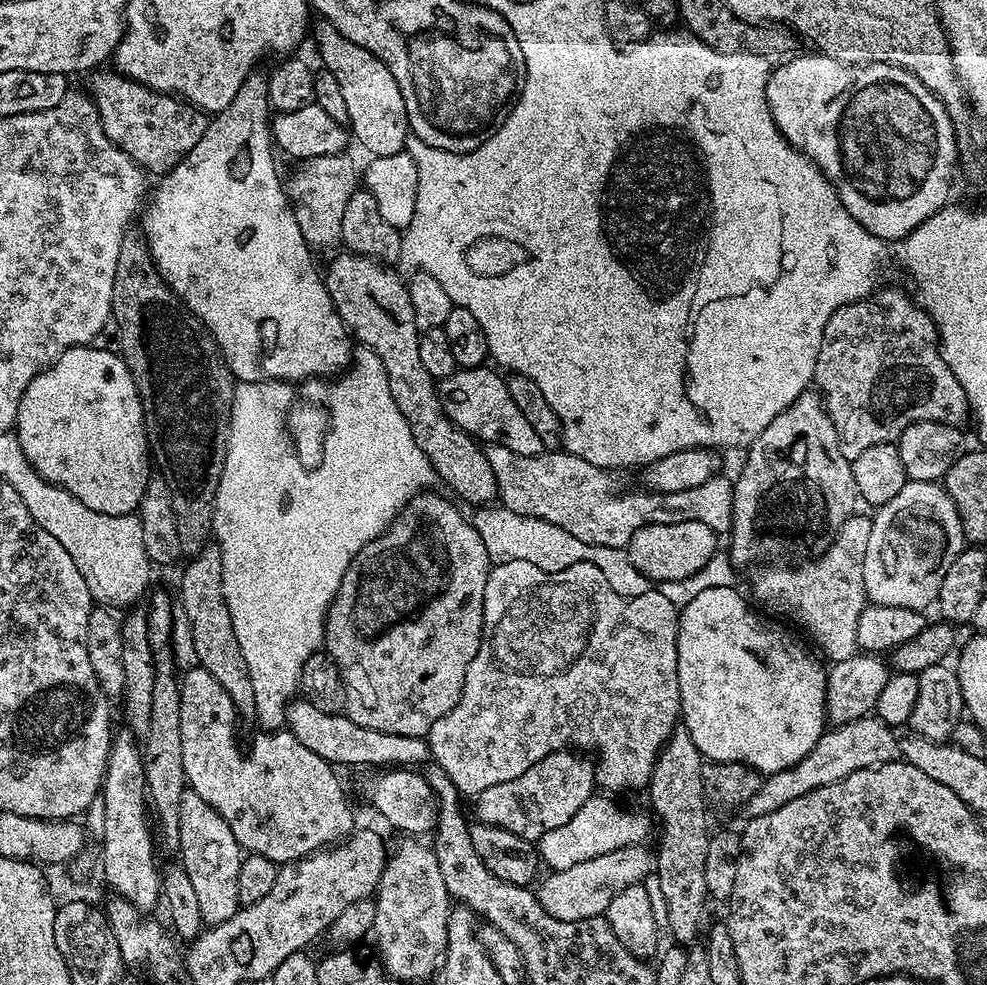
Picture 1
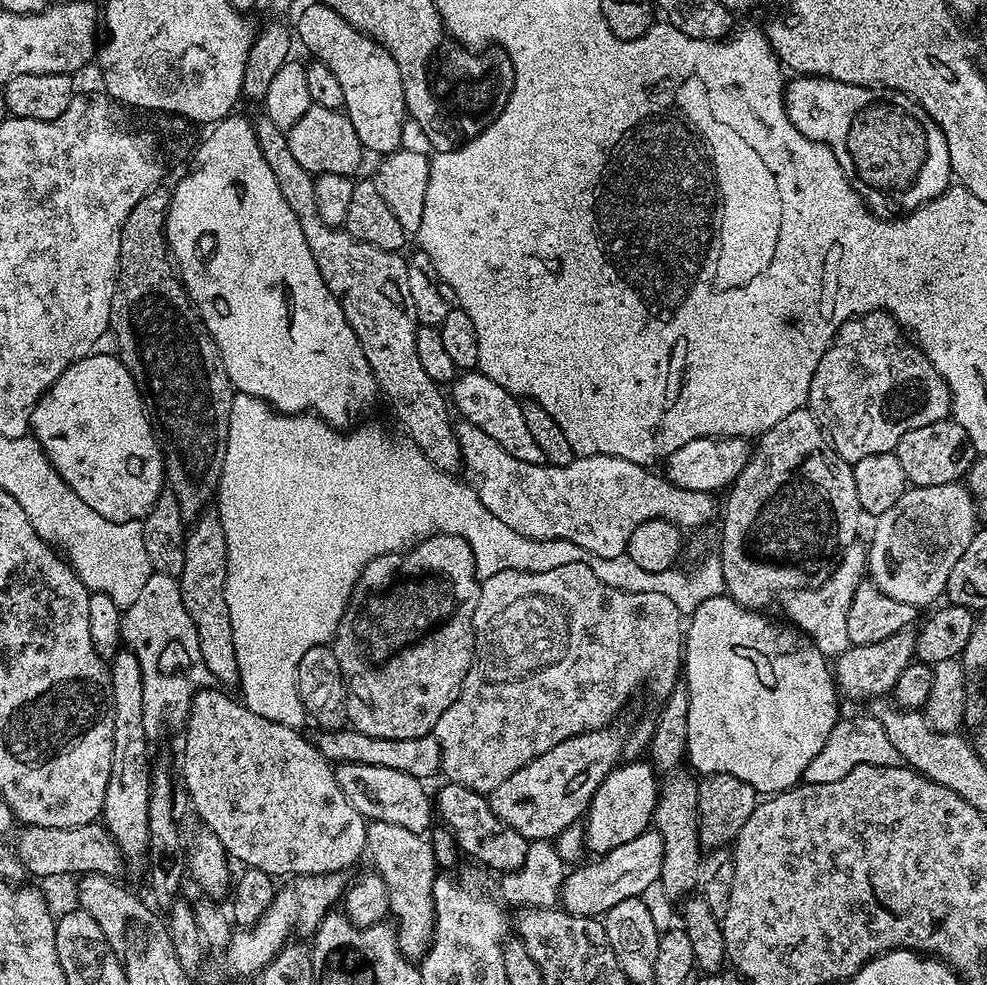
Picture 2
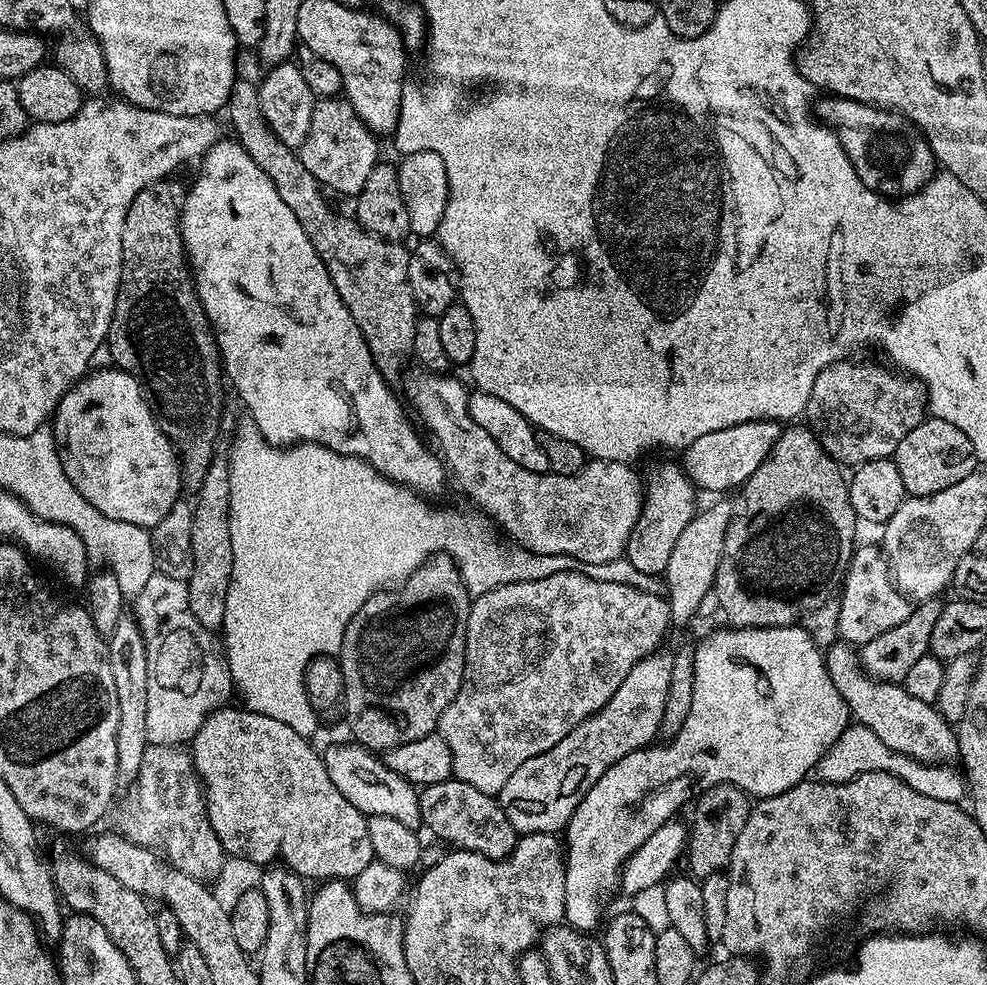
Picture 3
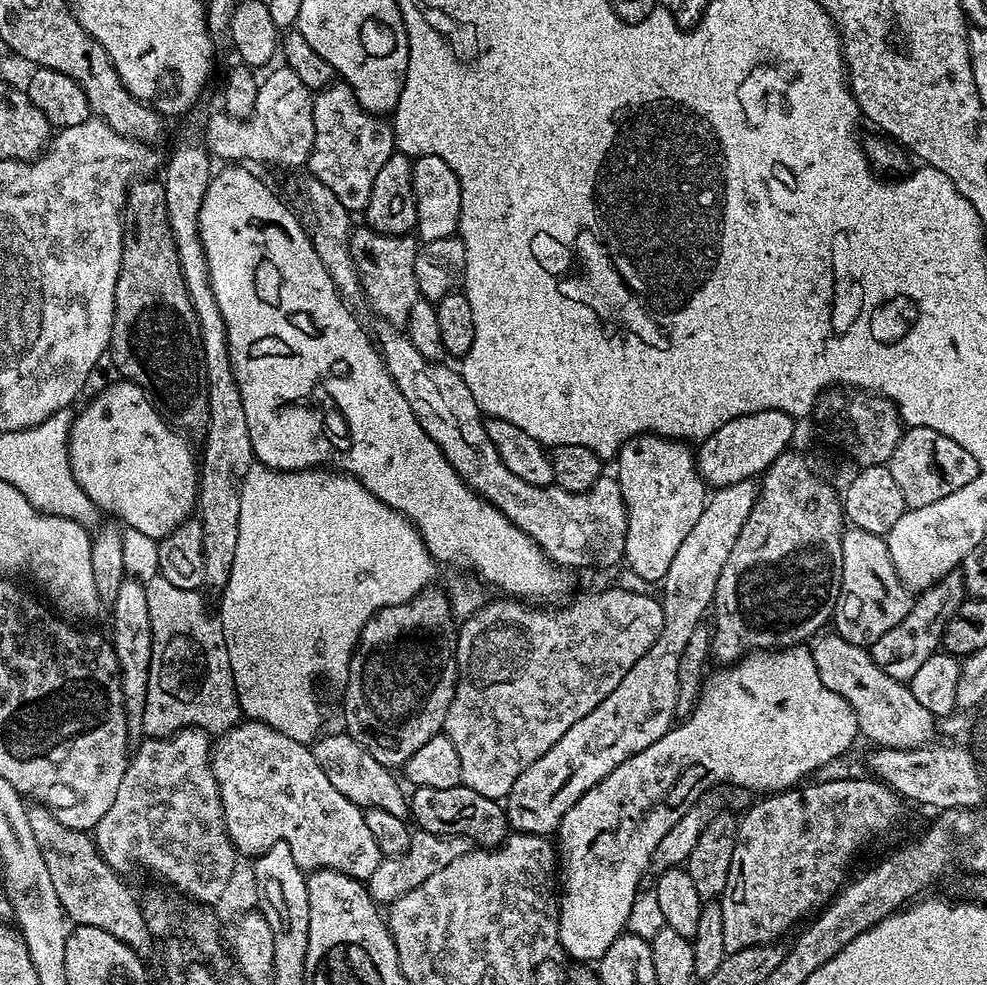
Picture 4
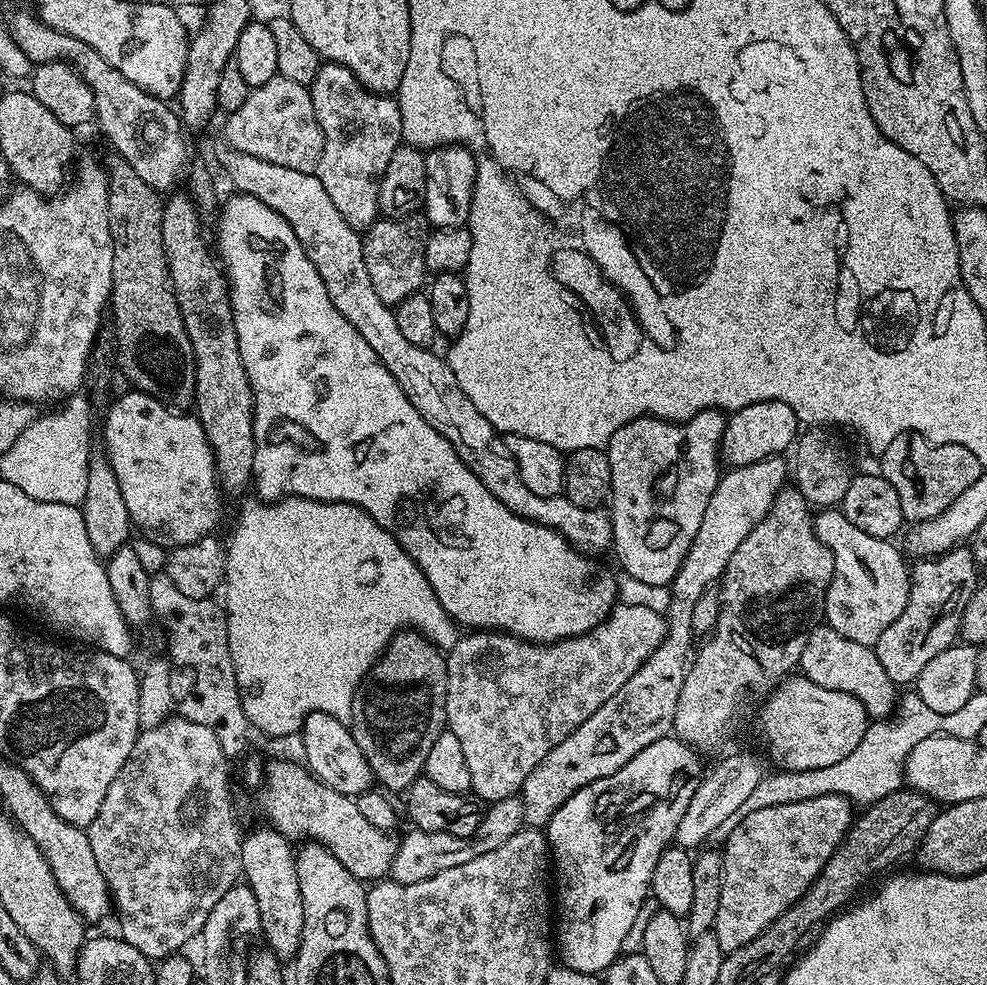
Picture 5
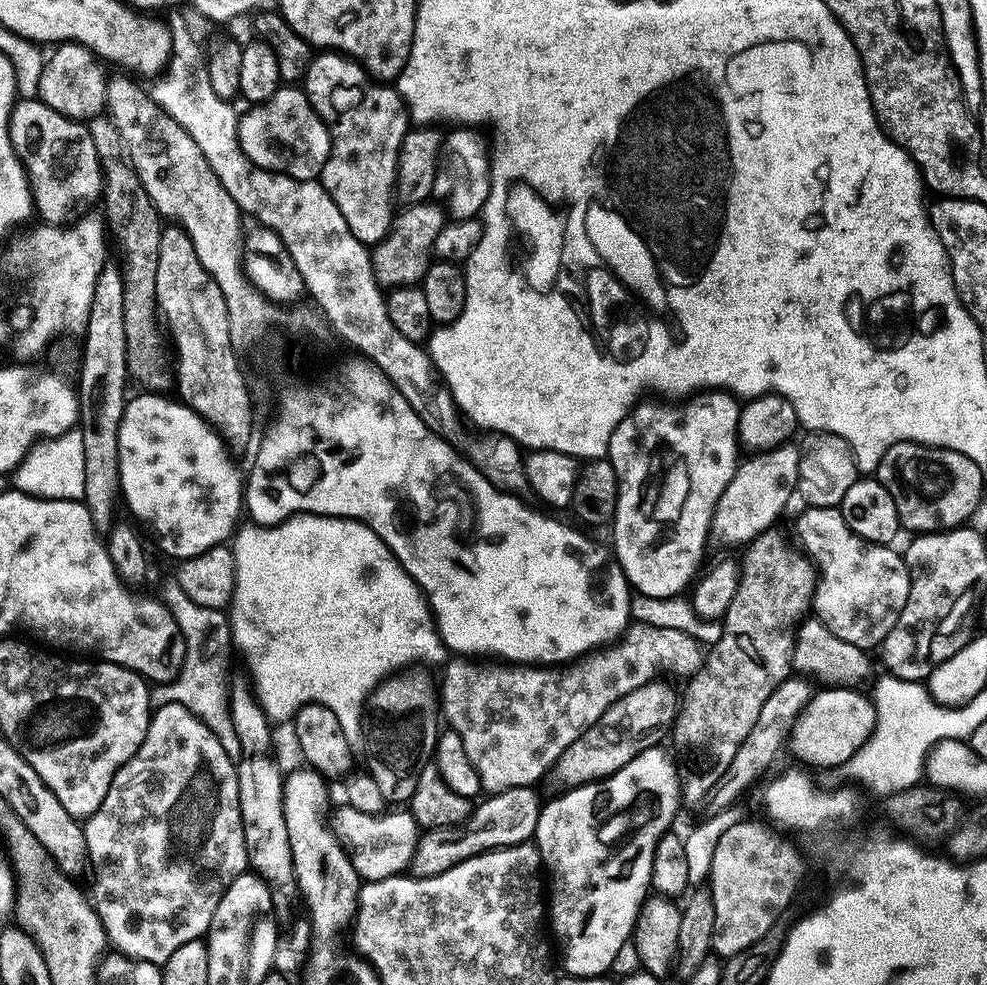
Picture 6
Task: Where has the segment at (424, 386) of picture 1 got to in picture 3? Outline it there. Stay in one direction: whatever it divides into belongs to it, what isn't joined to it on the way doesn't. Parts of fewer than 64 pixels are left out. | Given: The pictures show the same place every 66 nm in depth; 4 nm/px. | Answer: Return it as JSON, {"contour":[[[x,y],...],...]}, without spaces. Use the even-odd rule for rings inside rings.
{"contour":[[[237,79],[226,105],[227,112],[236,131],[233,132],[235,139],[251,154],[254,162],[262,166],[266,178],[274,182],[274,190],[278,190],[282,202],[286,202],[286,206],[294,210],[294,218],[302,222],[302,230],[306,230],[318,258],[322,258],[334,282],[334,290],[338,290],[342,302],[350,310],[350,318],[358,322],[358,330],[362,330],[378,370],[385,380],[399,381],[400,367],[412,356],[414,326],[418,319],[416,299],[408,281],[409,249],[403,243],[383,240],[381,236],[367,232],[351,215],[335,216],[328,209],[322,186],[314,174],[302,166],[299,151],[286,146],[286,142],[270,130],[262,114],[260,86],[255,79]]]}

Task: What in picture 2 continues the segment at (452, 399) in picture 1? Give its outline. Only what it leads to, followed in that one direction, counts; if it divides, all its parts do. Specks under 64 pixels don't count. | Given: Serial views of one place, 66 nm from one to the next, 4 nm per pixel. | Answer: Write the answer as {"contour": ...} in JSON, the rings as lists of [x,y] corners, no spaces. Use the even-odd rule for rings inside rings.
{"contour":[[[468,370],[457,375],[450,385],[450,391],[452,391],[452,396],[450,392],[451,407],[455,411],[457,408],[465,421],[480,427],[491,438],[494,438],[499,446],[504,447],[523,462],[545,463],[542,450],[534,443],[530,429],[526,426],[526,418],[522,418],[521,401],[502,386],[498,386],[498,382],[494,382],[494,378],[486,378],[486,374],[482,374],[478,370]]]}

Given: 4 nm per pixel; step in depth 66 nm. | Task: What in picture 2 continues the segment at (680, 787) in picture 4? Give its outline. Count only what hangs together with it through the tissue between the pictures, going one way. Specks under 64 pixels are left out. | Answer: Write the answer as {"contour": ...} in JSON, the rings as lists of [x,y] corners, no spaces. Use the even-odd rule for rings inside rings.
{"contour":[[[727,594],[702,602],[691,612],[689,620],[692,621],[689,624],[687,621],[686,624],[682,653],[682,683],[690,698],[686,760],[691,771],[701,777],[714,774],[734,774],[734,778],[742,778],[742,782],[754,786],[754,790],[758,794],[775,794],[785,792],[788,788],[795,788],[803,781],[806,766],[810,766],[810,762],[814,762],[818,750],[822,750],[822,746],[826,746],[826,738],[830,738],[830,730],[834,730],[837,720],[841,719],[842,711],[840,712],[841,701],[838,699],[838,689],[829,657],[821,654],[812,644],[812,639],[804,635],[799,628],[788,622],[779,624],[776,620],[767,620],[764,615],[763,611],[743,608]],[[640,758],[633,760],[636,760],[633,764],[621,763],[613,768],[588,803],[582,827],[584,846],[589,853],[608,853],[622,846],[622,842],[630,842],[649,831],[650,821],[656,814],[656,801],[660,798],[658,776],[651,763],[644,761],[643,764]]]}

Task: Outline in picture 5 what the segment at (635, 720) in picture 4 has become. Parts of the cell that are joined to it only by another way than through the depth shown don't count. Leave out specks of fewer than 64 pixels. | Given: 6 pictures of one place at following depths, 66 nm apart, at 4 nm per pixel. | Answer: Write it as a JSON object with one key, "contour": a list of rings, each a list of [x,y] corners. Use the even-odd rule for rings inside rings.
{"contour":[[[783,455],[771,456],[750,466],[728,468],[721,475],[714,494],[710,494],[710,502],[706,502],[702,526],[698,526],[698,534],[694,534],[694,542],[671,582],[672,597],[668,600],[666,611],[668,629],[662,642],[633,674],[630,682],[626,682],[626,686],[622,686],[614,698],[606,698],[606,702],[598,706],[598,710],[594,710],[594,714],[590,714],[582,726],[558,742],[558,746],[554,746],[554,750],[542,758],[530,778],[526,778],[524,787],[518,793],[524,804],[525,825],[547,826],[566,798],[590,782],[612,776],[622,766],[626,766],[634,754],[646,750],[646,746],[672,732],[674,710],[678,710],[678,694],[682,694],[684,673],[690,667],[690,653],[693,651],[694,606],[702,594],[723,577],[730,562],[730,554],[738,550],[742,538],[750,534],[753,526],[766,518],[774,498],[785,487],[787,480],[784,479],[789,479],[790,464],[784,459]]]}

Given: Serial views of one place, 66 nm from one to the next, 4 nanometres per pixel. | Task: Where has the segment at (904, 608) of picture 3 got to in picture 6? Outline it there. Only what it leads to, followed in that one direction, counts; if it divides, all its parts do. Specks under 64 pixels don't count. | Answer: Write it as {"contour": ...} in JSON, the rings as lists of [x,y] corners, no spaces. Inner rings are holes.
{"contour":[[[805,507],[804,513],[796,520],[796,532],[800,535],[798,539],[799,545],[803,551],[814,561],[818,569],[818,579],[816,581],[816,592],[812,596],[812,612],[815,619],[820,620],[830,630],[830,634],[834,634],[838,638],[842,638],[842,642],[850,642],[850,646],[858,646],[865,650],[876,650],[883,645],[886,634],[890,634],[890,630],[894,630],[894,622],[898,622],[898,618],[902,614],[902,610],[906,606],[906,598],[910,594],[910,586],[912,579],[908,573],[908,568],[904,564],[904,557],[899,551],[895,552],[895,547],[887,544],[871,544],[868,540],[863,540],[858,534],[854,534],[854,530],[850,530],[850,526],[846,526],[846,522],[842,518],[839,507],[835,508],[811,508]]]}

